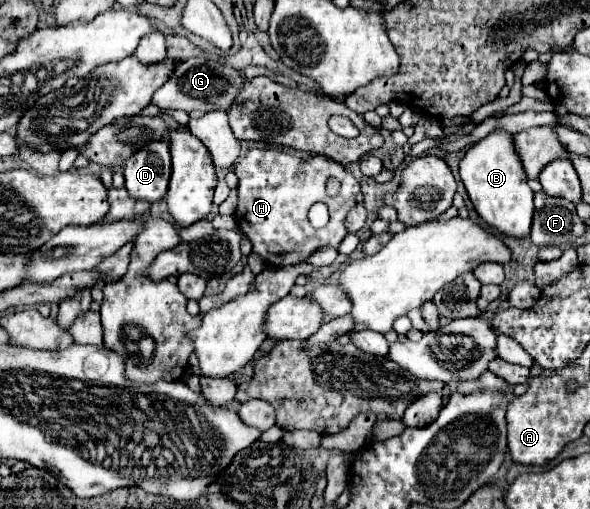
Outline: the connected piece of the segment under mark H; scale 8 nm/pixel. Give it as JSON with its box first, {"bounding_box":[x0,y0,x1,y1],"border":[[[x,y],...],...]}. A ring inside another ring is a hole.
{"bounding_box":[233,149,359,267],"border":[[[251,149],[243,159],[239,159],[235,173],[239,177],[239,205],[233,217],[239,229],[253,243],[253,251],[267,263],[267,267],[297,265],[321,247],[339,247],[347,235],[345,215],[355,207],[359,183],[343,165],[329,157],[297,157],[279,149]],[[331,177],[341,183],[337,197],[329,197],[325,193],[327,179]],[[319,201],[329,207],[331,215],[329,225],[323,229],[315,229],[307,219],[309,207]]]}

